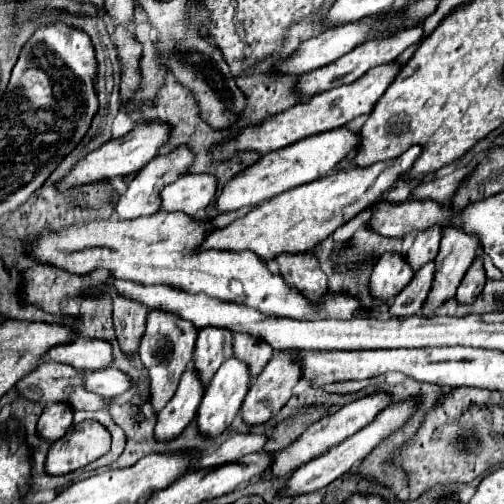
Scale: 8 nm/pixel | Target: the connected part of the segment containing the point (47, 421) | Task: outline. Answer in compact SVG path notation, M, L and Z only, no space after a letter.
M53 404L47 406L37 422L37 432L47 442L55 442L65 436L65 432L71 428L73 422L73 410L65 404Z

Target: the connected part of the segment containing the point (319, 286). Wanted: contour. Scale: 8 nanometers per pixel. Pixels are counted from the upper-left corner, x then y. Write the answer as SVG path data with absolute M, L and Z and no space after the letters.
M313 252L281 254L275 260L281 268L281 276L285 278L285 282L289 282L289 286L293 286L295 290L305 292L311 302L317 302L317 298L327 292L327 276L319 268Z

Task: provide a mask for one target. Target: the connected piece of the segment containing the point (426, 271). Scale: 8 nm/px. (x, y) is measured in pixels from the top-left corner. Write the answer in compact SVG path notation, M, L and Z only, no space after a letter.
M433 262L425 264L425 268L419 270L413 276L413 280L401 290L401 294L397 294L391 300L391 306L389 306L391 318L407 318L407 316L413 316L421 310L421 306L431 290L433 272L435 272L435 264Z

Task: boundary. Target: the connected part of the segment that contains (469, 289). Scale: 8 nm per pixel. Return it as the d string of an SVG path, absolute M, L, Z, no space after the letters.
M477 258L477 260L471 264L471 268L467 270L463 282L459 284L455 300L457 300L459 304L471 304L471 302L475 302L475 298L481 294L481 290L483 290L483 286L485 286L485 280L487 280L487 278L485 278L483 264L481 264L481 260Z

